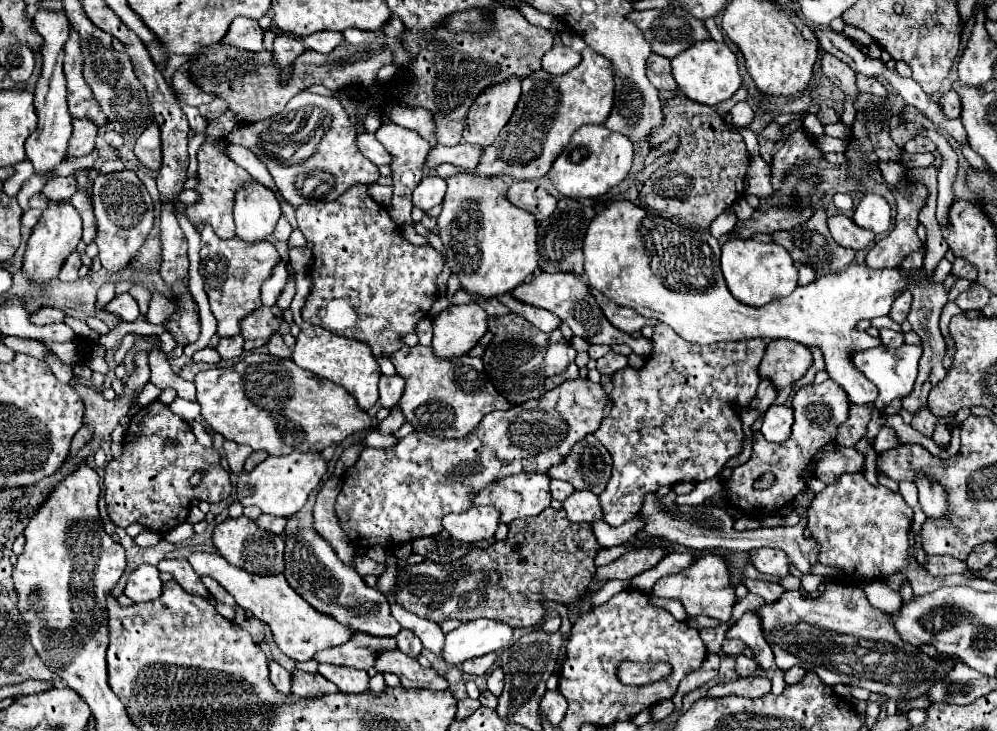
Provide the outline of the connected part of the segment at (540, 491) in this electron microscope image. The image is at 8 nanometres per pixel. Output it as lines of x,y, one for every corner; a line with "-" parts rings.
513,475
499,479
499,483
489,483
475,499
473,505
493,505
501,513
501,523
511,523
513,519
519,517
535,517
543,509
547,509
551,503
551,493
549,493
549,477
547,475

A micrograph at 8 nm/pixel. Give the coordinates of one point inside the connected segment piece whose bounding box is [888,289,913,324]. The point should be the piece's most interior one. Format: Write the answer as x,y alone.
901,307

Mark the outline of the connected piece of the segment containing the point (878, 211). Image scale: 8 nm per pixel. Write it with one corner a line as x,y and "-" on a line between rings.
865,195
855,207
853,221
863,229
881,235
891,225
891,207
881,195

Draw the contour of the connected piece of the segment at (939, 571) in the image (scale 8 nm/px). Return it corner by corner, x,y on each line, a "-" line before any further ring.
927,555
927,561
923,569
931,575
949,575
949,573
965,573
969,567
965,561
953,559
953,557
943,557
943,555

